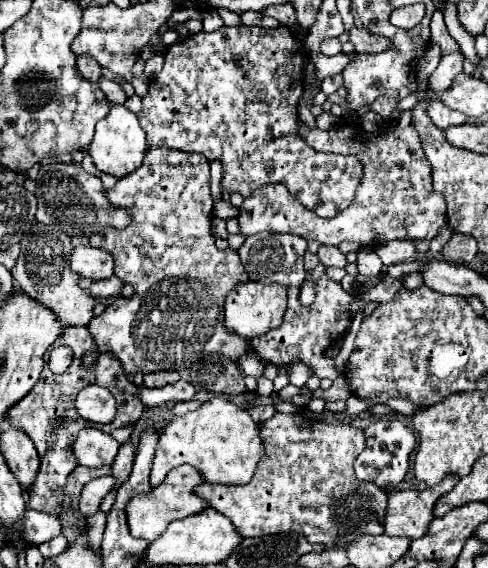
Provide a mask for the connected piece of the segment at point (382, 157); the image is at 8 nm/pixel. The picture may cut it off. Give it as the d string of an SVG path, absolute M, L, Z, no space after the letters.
M300 124L300 134L316 151L352 154L362 162L364 172L354 202L334 218L320 218L310 214L298 200L292 200L284 186L268 184L268 188L260 188L252 200L244 200L238 216L242 236L266 230L296 234L306 240L316 240L322 246L338 246L346 240L362 246L374 246L386 240L432 240L438 236L440 228L446 224L444 198L432 188L428 160L424 160L420 138L412 126L392 126L386 128L386 132L366 136L362 130L356 130L354 124L342 124L332 130L310 130L306 124Z

